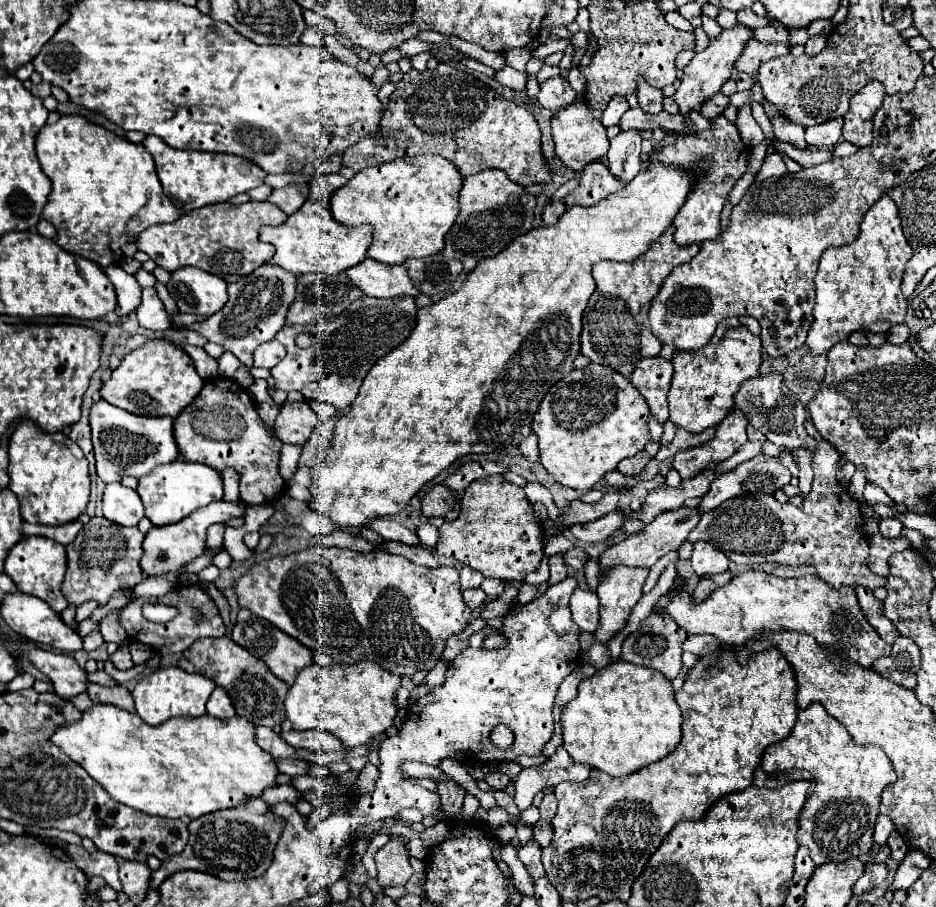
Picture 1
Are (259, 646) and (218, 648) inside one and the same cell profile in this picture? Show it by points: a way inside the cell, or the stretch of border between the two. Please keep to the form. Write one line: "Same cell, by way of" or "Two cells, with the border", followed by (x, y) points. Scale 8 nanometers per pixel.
Two cells, with the border (230, 637), (237, 645), (240, 645), (243, 649), (249, 651), (251, 655), (263, 661), (275, 677), (278, 677), (283, 683), (290, 686)

